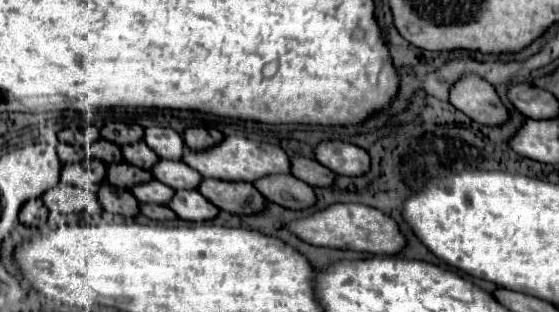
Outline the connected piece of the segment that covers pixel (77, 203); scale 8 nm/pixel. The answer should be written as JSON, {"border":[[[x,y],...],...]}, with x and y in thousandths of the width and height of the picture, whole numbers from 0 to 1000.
{"border":[[[102,593],[95,606],[84,606],[73,625],[73,638],[84,657],[84,670],[106,683],[134,683],[152,670],[152,612],[131,593],[116,593],[116,599]]]}

